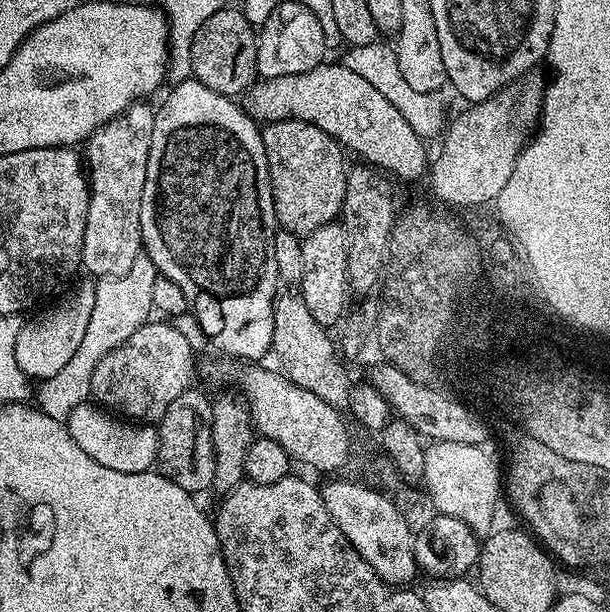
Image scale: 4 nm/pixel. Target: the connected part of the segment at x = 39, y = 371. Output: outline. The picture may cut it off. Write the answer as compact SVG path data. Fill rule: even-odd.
M93 286L82 287L67 303L51 309L47 315L39 319L26 319L20 333L16 337L16 361L20 369L31 380L41 381L60 373L68 361L72 361L72 353L84 341L84 329L88 329L88 317L92 317L94 304Z

